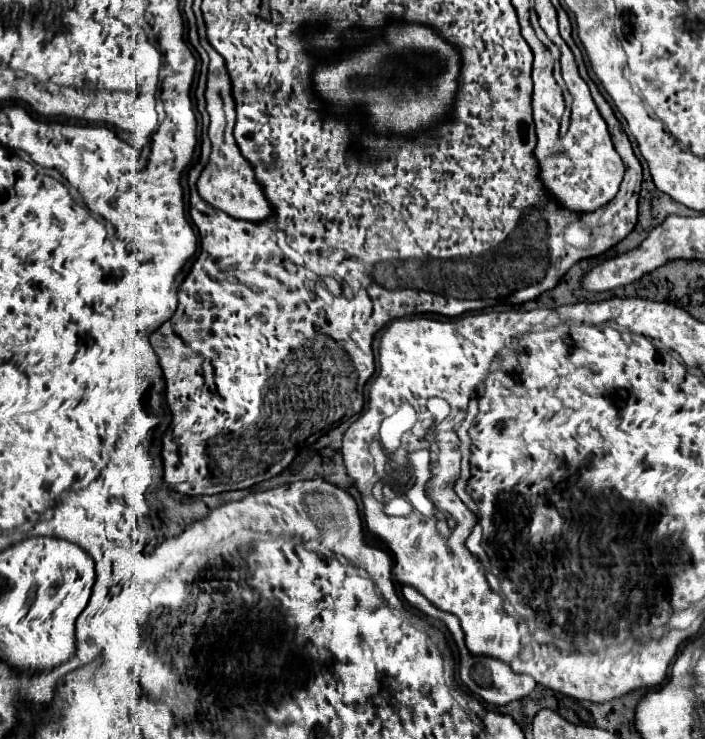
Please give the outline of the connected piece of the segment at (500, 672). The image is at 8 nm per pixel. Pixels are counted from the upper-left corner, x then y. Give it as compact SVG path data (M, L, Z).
M404 586L404 588L402 588L402 594L404 594L404 598L406 598L414 608L418 608L420 612L424 612L424 614L428 614L428 616L432 616L432 618L440 618L440 620L448 626L448 630L452 632L452 638L454 638L454 642L456 642L456 646L458 646L458 650L460 650L460 674L458 674L458 676L460 676L460 680L468 686L468 690L470 690L474 696L478 696L478 698L482 698L482 700L486 700L486 702L490 702L490 704L504 706L504 704L508 704L508 702L512 702L512 700L520 700L520 698L528 696L528 694L536 688L536 682L534 682L532 676L528 676L528 674L514 674L506 662L502 662L502 660L498 660L498 658L490 658L490 656L476 656L476 654L470 654L468 648L466 648L466 642L464 642L464 632L462 632L460 622L458 622L458 618L456 618L454 614L446 614L446 612L438 610L428 598L424 598L422 594L418 594L418 590L414 590L414 588L410 588L410 586Z

